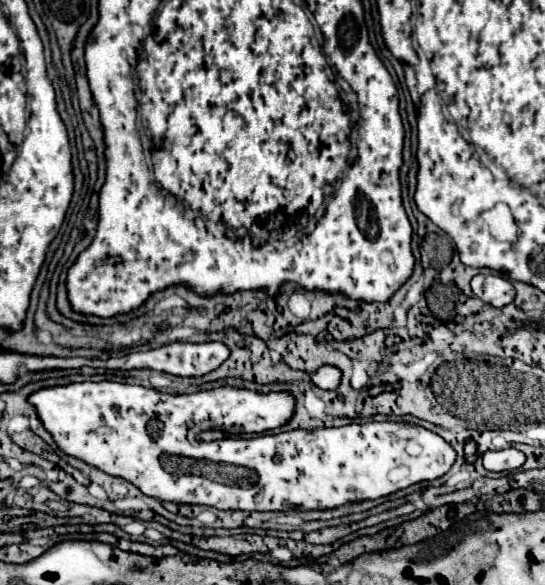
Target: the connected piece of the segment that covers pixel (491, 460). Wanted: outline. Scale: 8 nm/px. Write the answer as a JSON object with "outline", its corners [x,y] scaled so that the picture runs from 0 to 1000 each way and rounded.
{"outline":[[[943,766],[895,771],[883,776],[883,779],[888,800],[899,807],[936,807],[936,803],[950,803],[965,790],[965,779],[954,769],[943,769]]]}

